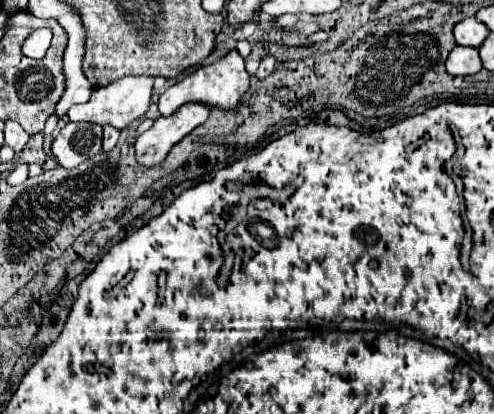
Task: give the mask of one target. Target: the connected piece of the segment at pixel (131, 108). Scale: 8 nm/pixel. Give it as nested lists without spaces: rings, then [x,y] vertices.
[[[125,77],[125,79],[113,81],[107,87],[93,89],[91,99],[87,103],[71,107],[67,115],[69,115],[71,121],[89,121],[89,123],[97,123],[97,125],[109,123],[109,125],[113,125],[117,129],[125,129],[133,121],[143,117],[145,111],[149,109],[151,89],[153,89],[153,77]]]

